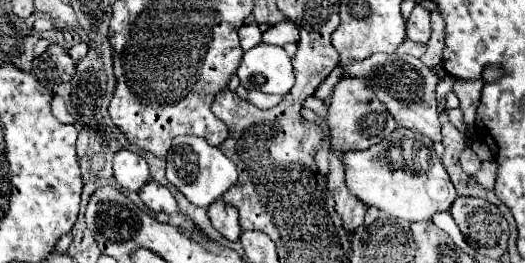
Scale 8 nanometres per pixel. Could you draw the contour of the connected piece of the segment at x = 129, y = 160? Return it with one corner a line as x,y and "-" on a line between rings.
118,151
114,155
114,179
128,191
138,191
148,179
148,163
132,151

